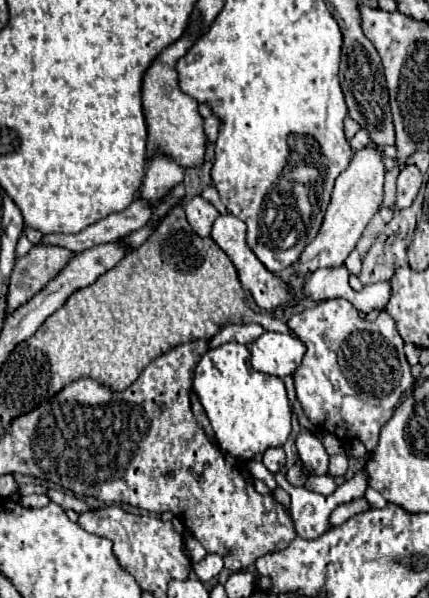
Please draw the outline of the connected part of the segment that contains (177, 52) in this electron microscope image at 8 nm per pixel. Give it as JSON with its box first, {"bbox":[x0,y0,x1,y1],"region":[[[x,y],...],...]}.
{"bbox":[142,18,206,168],"region":[[[192,18],[182,38],[166,46],[144,72],[142,108],[144,108],[146,126],[148,126],[148,144],[146,144],[148,160],[154,158],[154,154],[162,154],[162,156],[172,158],[182,168],[200,166],[204,160],[204,150],[206,150],[206,136],[204,136],[204,126],[202,126],[204,120],[198,114],[198,102],[178,88],[178,74],[174,70],[176,60],[188,52],[188,48],[196,42],[196,38],[198,38],[198,18]]]}

